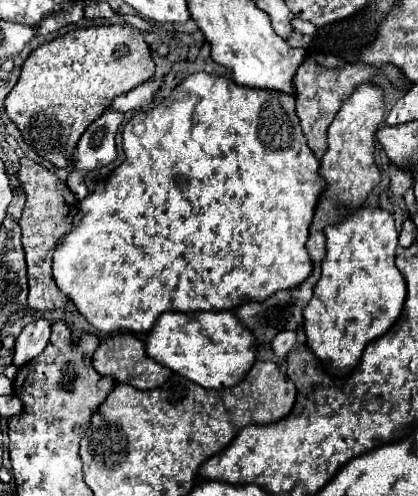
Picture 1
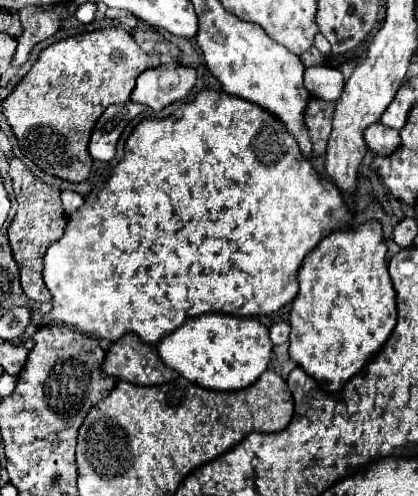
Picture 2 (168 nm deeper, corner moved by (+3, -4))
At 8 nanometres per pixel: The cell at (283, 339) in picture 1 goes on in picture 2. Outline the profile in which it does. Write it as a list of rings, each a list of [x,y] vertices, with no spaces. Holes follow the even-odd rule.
[[[281,320],[281,322],[275,322],[271,328],[271,342],[277,346],[277,344],[283,344],[289,340],[289,322],[287,320]]]

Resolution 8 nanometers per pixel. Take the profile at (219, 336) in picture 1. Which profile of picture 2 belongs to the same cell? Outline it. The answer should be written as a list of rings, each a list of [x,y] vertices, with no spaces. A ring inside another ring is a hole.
[[[201,314],[197,318],[189,318],[181,328],[165,336],[157,344],[157,350],[165,366],[177,370],[193,384],[229,392],[251,386],[267,370],[271,346],[269,328],[259,320],[229,314]]]

